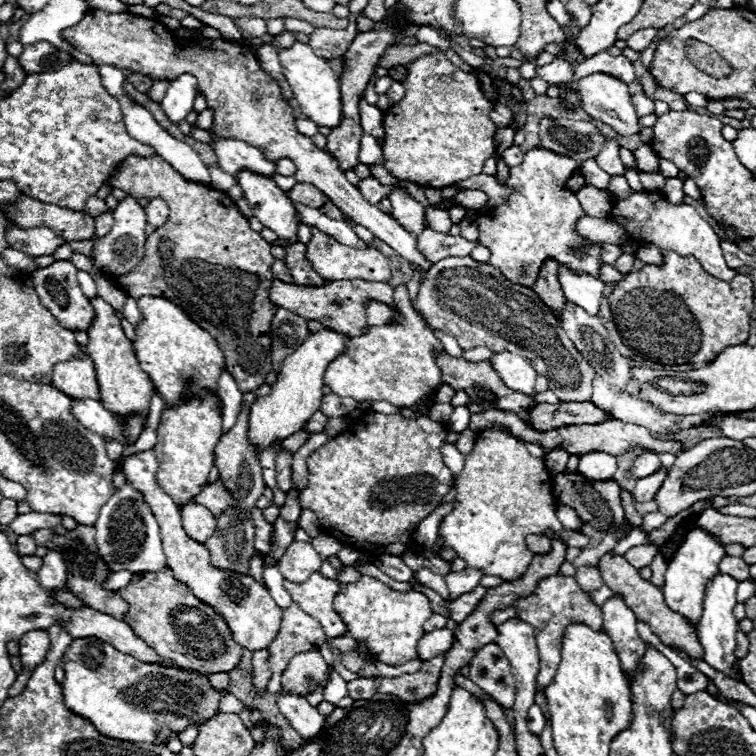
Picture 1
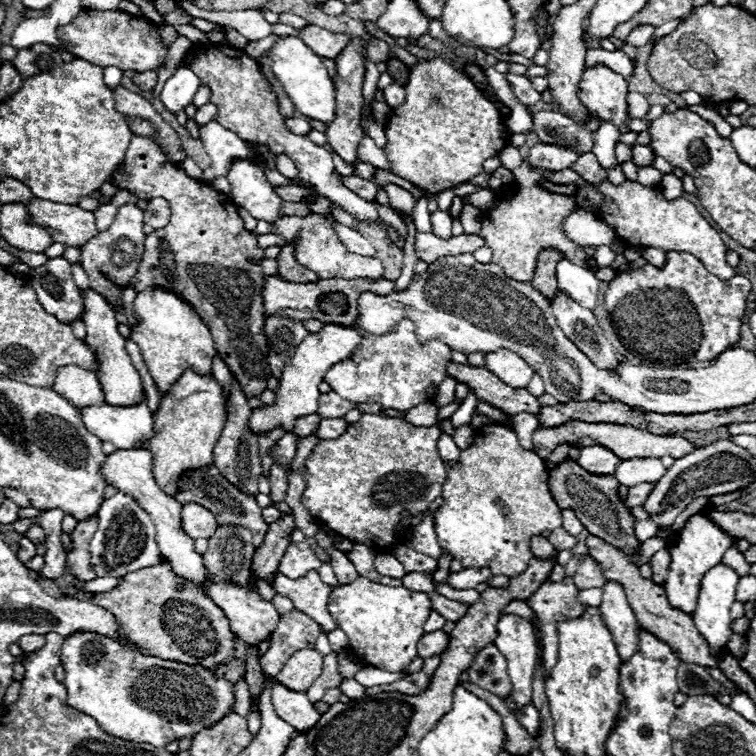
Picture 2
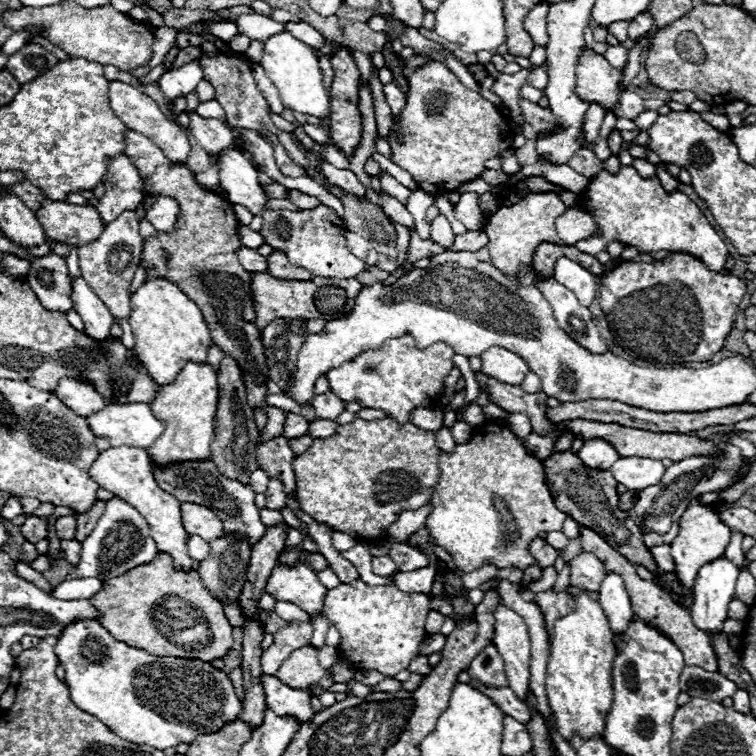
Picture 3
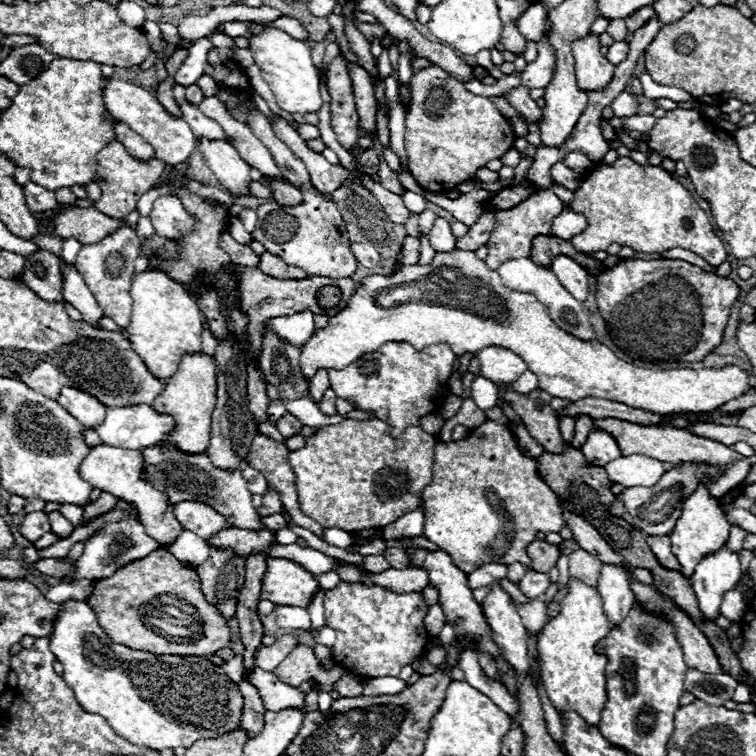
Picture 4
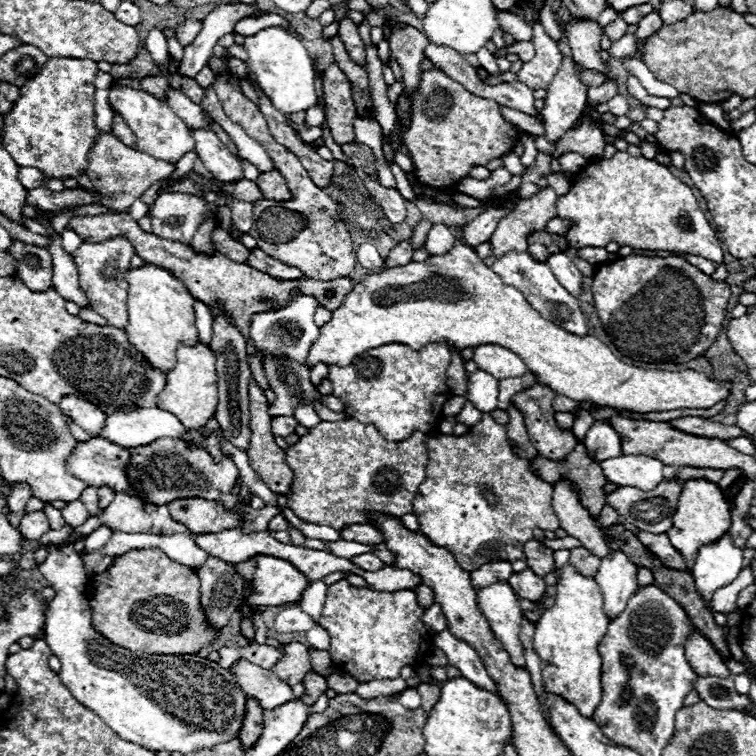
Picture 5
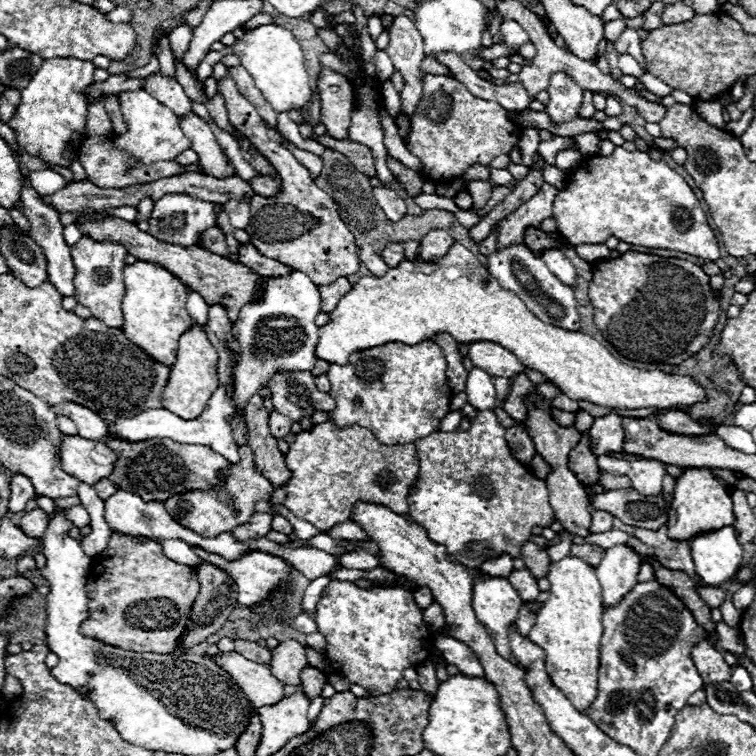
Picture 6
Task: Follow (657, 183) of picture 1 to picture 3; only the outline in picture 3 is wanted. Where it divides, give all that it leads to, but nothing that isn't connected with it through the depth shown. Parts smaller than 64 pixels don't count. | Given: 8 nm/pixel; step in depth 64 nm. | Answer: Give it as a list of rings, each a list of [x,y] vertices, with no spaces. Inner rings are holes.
[[[634,158],[633,166],[642,178],[649,178],[656,174],[655,166],[646,159]]]

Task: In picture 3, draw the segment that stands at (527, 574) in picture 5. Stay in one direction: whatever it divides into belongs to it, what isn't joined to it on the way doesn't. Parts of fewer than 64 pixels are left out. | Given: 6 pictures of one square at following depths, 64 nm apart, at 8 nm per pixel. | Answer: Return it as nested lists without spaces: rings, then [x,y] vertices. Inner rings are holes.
[[[550,566],[550,568],[542,570],[542,576],[540,576],[538,580],[534,580],[534,582],[528,586],[528,592],[532,592],[532,594],[544,592],[544,590],[552,588],[554,582],[556,582],[556,570],[554,570],[554,566]]]

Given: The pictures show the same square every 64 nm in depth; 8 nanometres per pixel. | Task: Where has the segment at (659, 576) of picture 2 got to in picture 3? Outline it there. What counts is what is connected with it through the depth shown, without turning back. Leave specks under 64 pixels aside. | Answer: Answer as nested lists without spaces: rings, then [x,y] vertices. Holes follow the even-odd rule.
[[[662,544],[662,546],[654,546],[652,548],[652,556],[656,558],[658,570],[660,572],[674,572],[674,558],[670,556],[670,544]]]

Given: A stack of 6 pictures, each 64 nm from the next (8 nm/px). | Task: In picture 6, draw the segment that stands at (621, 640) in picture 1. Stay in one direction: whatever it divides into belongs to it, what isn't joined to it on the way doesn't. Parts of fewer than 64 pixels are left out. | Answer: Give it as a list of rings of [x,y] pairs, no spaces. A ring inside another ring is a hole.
[[[618,544],[604,550],[604,558],[596,568],[596,576],[602,584],[604,606],[618,604],[622,596],[632,590],[632,586],[638,582],[636,576],[640,564],[642,564],[640,556],[628,546]]]

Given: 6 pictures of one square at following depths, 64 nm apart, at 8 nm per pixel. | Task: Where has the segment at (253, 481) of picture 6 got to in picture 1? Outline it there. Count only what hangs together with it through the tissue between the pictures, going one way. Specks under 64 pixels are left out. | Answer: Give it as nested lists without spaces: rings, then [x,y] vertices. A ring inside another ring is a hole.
[[[194,502],[182,506],[182,520],[184,520],[184,532],[188,532],[192,540],[202,544],[208,540],[208,536],[212,536],[216,528],[216,518],[212,516],[212,512],[206,506]]]

